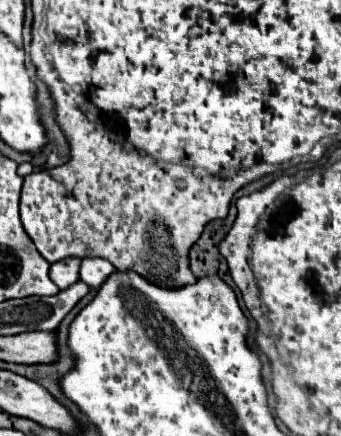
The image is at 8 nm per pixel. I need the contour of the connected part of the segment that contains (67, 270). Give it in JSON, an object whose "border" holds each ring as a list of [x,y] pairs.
{"border":[[[62,259],[60,263],[50,265],[50,279],[60,289],[66,289],[74,281],[78,281],[78,269],[80,269],[80,259]]]}

